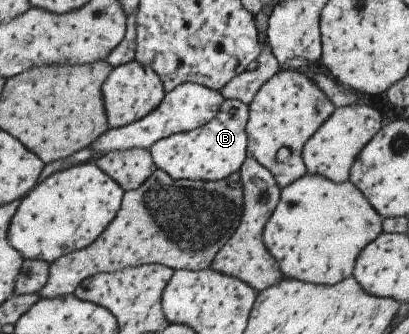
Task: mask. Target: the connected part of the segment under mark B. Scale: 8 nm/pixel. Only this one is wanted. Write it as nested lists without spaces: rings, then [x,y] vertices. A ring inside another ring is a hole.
[[[226,99],[215,117],[205,125],[188,132],[170,135],[151,146],[153,161],[175,181],[219,181],[239,172],[248,156],[246,123],[249,106],[239,99]]]

